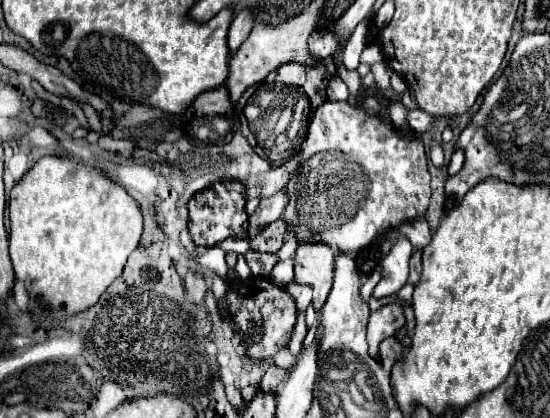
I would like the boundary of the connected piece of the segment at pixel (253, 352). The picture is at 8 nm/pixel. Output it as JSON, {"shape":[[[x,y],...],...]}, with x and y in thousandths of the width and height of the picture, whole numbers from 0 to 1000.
{"shape":[[[458,663],[440,672],[436,687],[422,677],[411,696],[411,725],[411,758],[433,782],[433,806],[455,806],[455,835],[447,844],[458,864],[476,873],[498,854],[505,830],[524,825],[540,763],[540,734],[516,684],[502,682],[480,663]]]}

